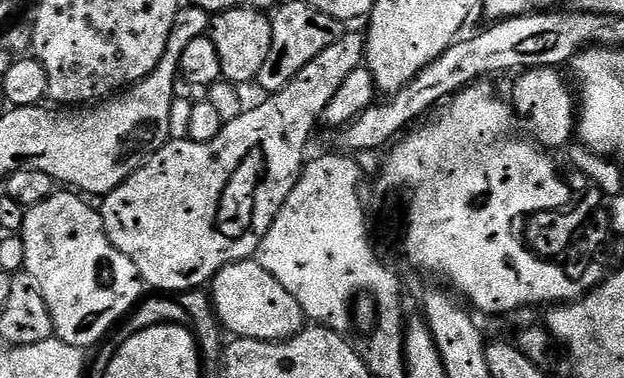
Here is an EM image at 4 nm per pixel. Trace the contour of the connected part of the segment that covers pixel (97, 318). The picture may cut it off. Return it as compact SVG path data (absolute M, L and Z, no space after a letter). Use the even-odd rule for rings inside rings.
M55 191L44 202L26 209L24 226L20 233L26 259L24 270L32 274L32 278L36 278L40 294L44 294L44 302L48 302L48 310L54 323L54 336L68 346L83 350L93 349L144 296L142 275L136 270L136 262L120 254L116 246L112 246L104 230L101 211L89 203L93 204L73 191Z

